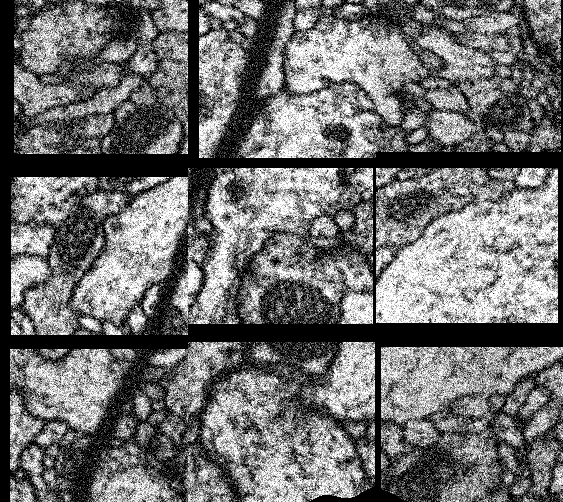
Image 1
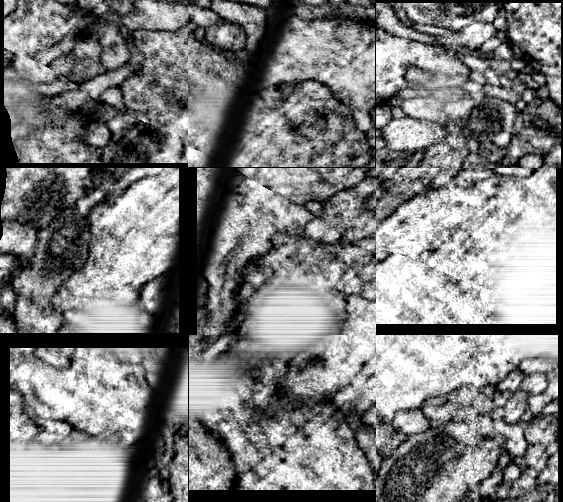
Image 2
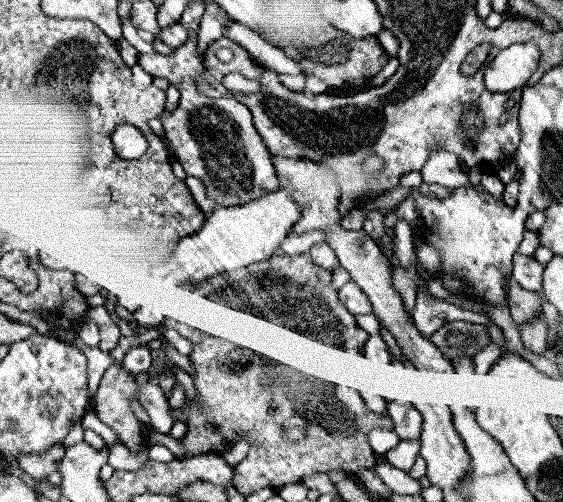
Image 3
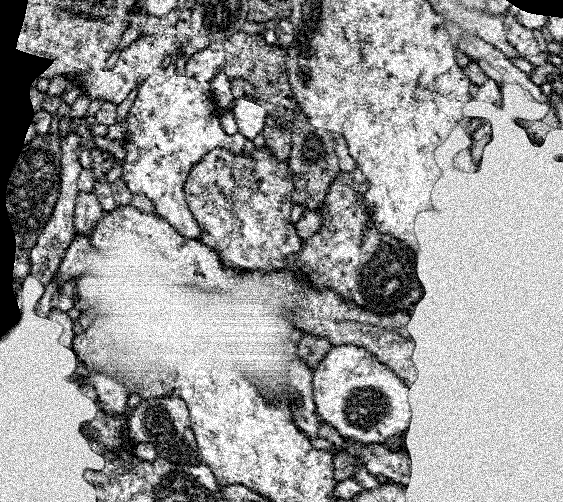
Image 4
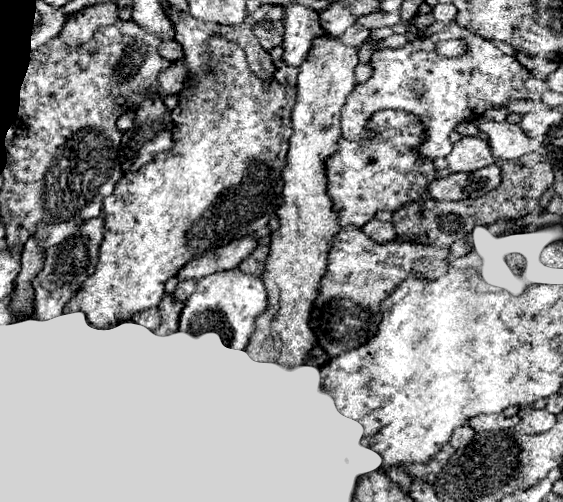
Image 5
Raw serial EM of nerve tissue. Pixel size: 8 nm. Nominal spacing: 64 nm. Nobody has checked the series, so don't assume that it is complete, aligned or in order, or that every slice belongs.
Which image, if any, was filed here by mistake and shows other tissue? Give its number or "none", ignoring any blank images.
3

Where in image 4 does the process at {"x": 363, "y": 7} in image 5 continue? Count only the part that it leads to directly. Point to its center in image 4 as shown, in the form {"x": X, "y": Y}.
{"x": 87, "y": 182}

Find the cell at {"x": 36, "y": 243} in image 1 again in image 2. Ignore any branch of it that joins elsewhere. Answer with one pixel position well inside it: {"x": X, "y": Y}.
{"x": 20, "y": 238}

